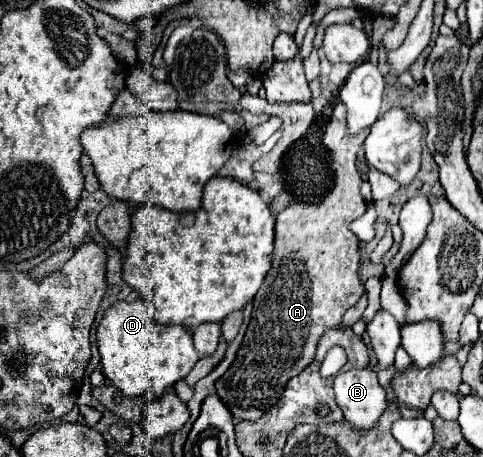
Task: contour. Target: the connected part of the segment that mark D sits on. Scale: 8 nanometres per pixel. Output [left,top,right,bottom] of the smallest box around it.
[97,298,199,399]

